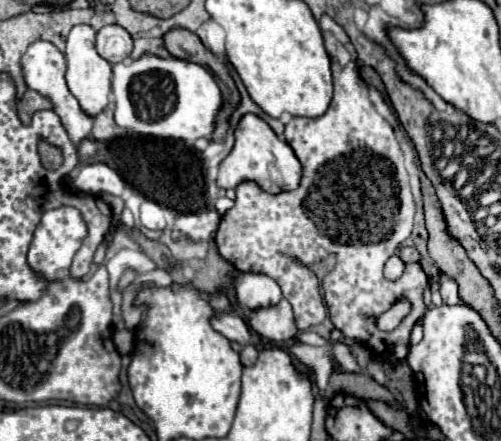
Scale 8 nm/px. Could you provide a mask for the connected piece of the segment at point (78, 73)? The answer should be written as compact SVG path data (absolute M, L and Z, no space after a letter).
M87 24L73 26L67 36L67 48L65 48L67 86L89 116L97 116L101 110L105 110L109 106L109 94L111 94L111 64L97 54L95 34L97 32Z

